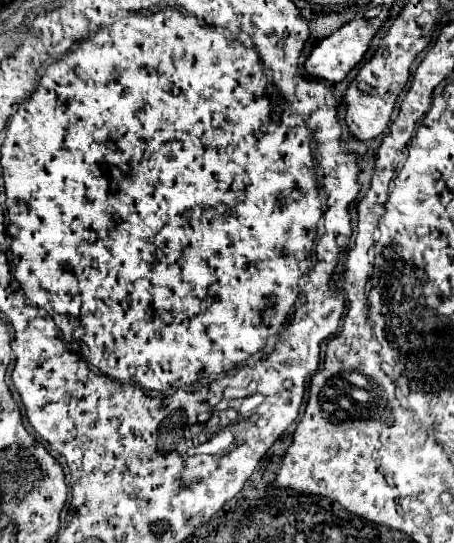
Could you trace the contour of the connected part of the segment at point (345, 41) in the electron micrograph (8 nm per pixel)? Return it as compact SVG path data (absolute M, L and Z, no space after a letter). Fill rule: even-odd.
M358 17L358 19L352 19L348 21L346 25L342 25L338 31L334 31L332 35L328 35L326 39L318 41L310 53L310 57L306 59L306 71L308 75L312 77L318 77L318 79L324 79L328 83L338 83L342 81L350 71L352 67L364 57L364 53L368 51L368 45L370 45L370 39L372 35L378 31L380 23L376 23L376 19L370 19L370 17Z

